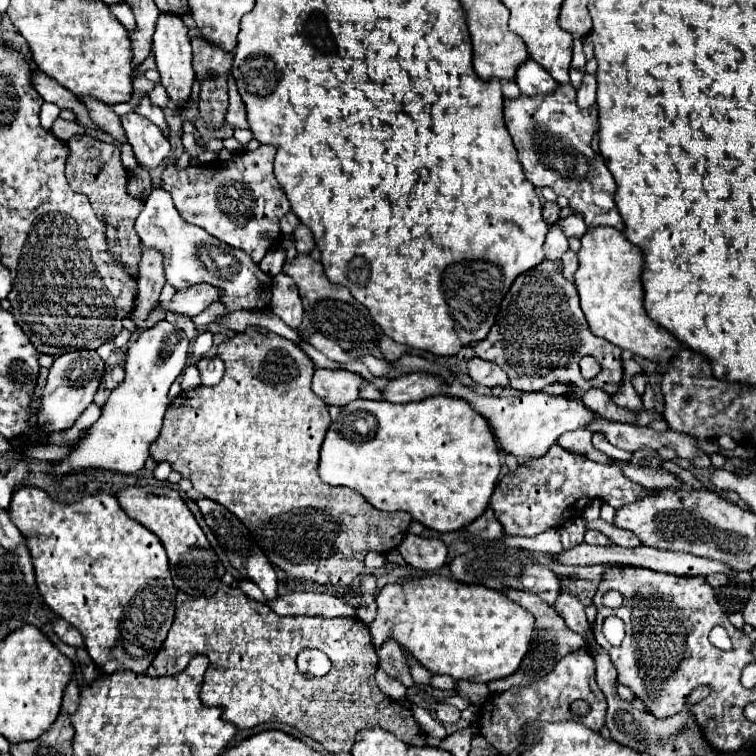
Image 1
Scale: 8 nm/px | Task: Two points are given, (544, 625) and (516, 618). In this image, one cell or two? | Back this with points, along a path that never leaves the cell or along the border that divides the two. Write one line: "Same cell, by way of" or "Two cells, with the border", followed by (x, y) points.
Two cells, with the border (522, 661), (530, 648), (535, 617), (528, 610), (519, 606), (517, 602), (513, 602), (508, 596), (505, 596), (504, 591)

